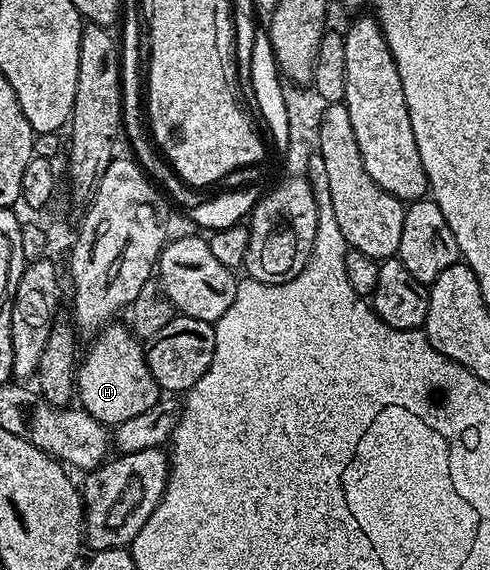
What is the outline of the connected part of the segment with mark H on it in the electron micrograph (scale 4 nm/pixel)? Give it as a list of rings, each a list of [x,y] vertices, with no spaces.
[[[111,323],[93,338],[76,365],[76,397],[81,408],[102,425],[113,427],[148,411],[160,400],[156,379],[146,366],[146,355],[139,338],[125,324]]]

